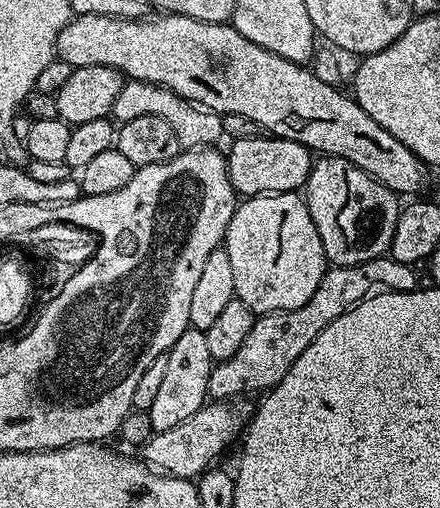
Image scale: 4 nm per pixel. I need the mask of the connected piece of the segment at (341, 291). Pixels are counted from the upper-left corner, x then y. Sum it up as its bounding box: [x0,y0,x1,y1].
[209,256,416,398]

